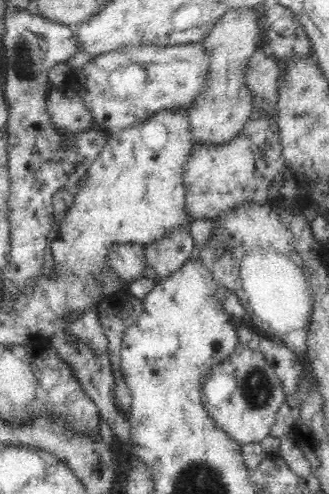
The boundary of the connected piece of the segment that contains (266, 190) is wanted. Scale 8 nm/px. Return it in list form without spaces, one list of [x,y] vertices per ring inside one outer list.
[[[254,107],[244,128],[230,142],[210,146],[193,142],[184,172],[188,216],[190,219],[207,218],[214,221],[230,208],[246,202],[264,204],[273,201],[278,204],[280,186],[284,182],[282,172],[287,165],[279,141],[277,118],[265,114],[263,108]]]

